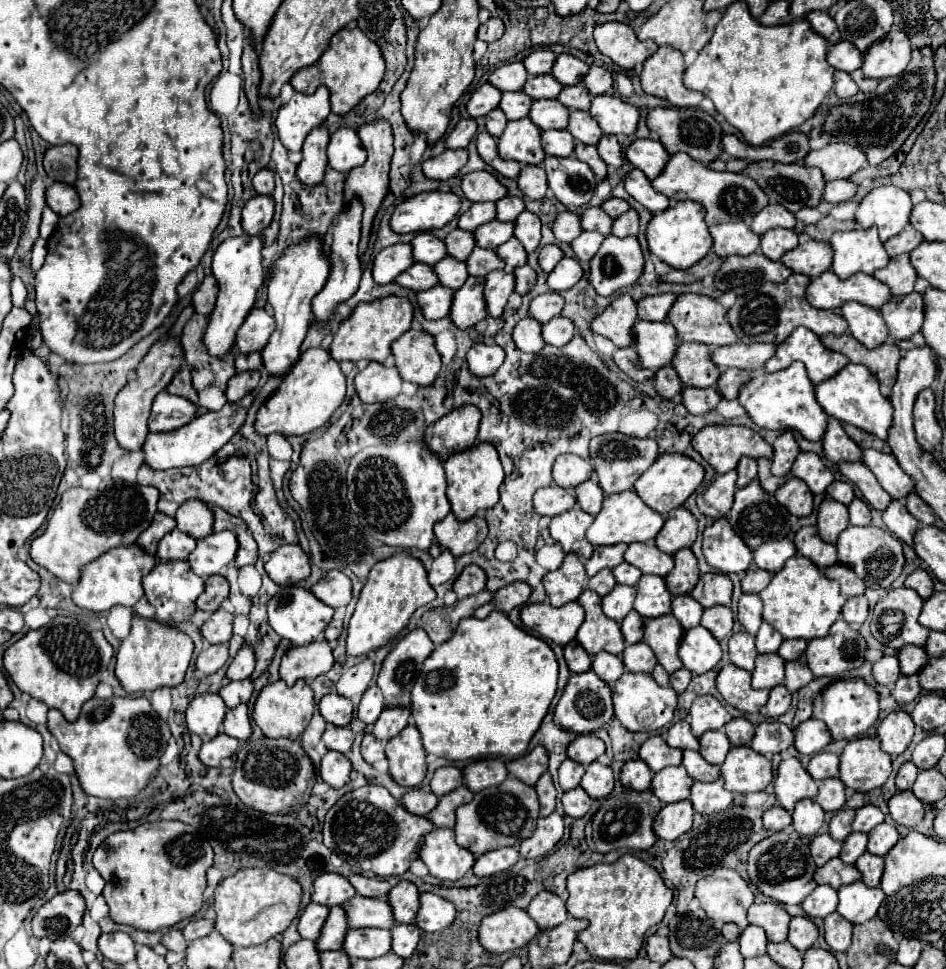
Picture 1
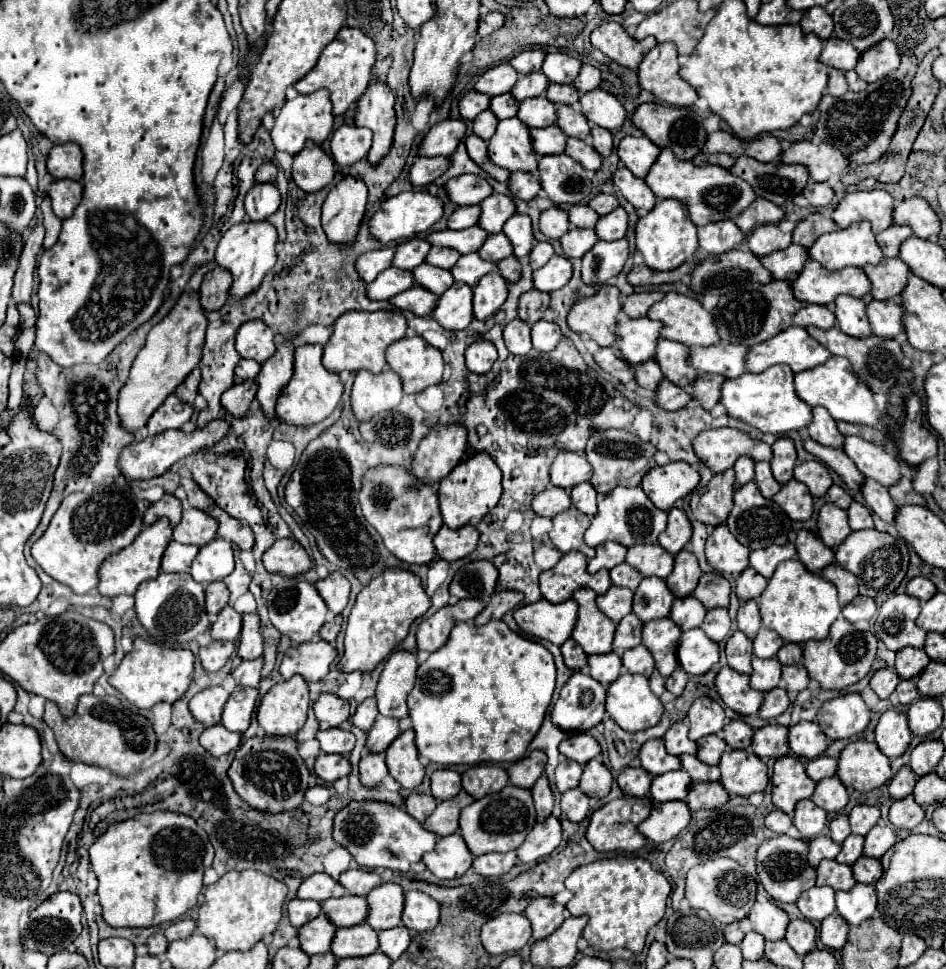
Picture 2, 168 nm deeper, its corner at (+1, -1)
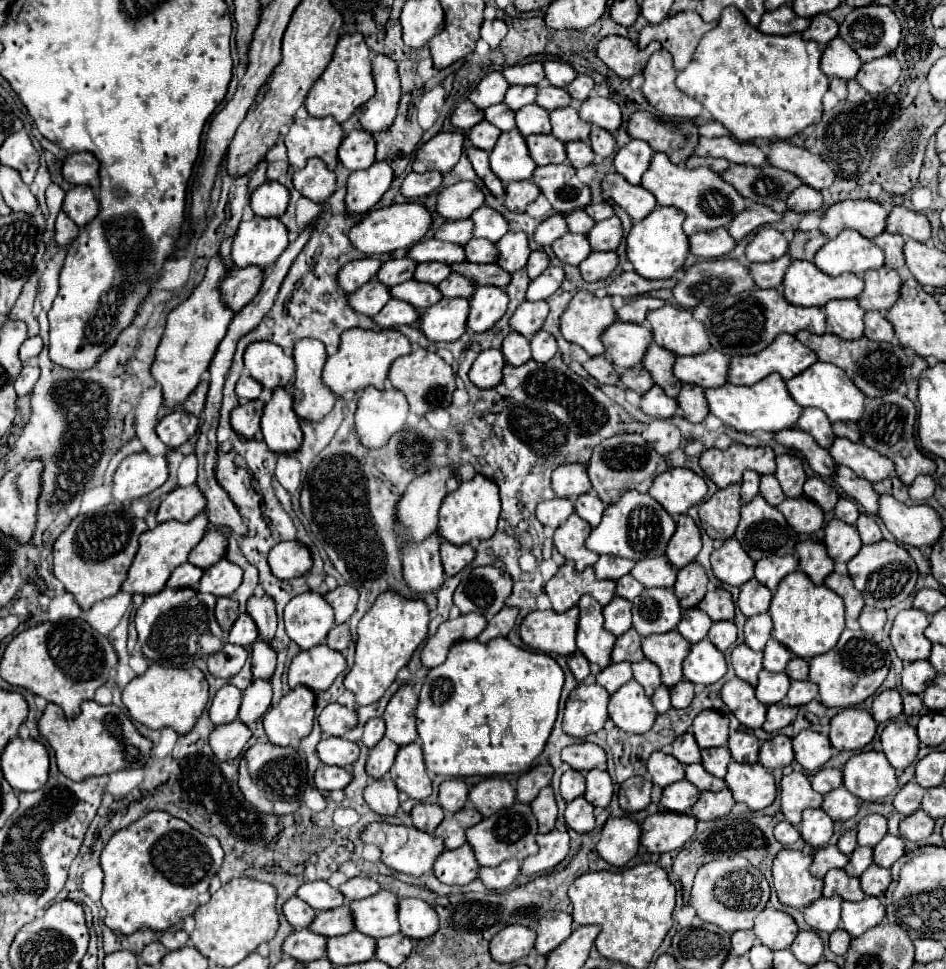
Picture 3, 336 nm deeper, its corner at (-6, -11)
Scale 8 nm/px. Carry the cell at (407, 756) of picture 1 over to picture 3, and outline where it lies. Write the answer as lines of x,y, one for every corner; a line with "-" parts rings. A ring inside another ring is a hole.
417,742
399,748
395,764
389,770
399,792
405,792
409,798
423,802
431,794
431,778
425,772
423,752

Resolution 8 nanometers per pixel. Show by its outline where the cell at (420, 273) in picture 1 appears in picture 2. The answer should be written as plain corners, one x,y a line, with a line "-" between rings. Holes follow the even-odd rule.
388,268
388,272
382,272
372,284
368,284
368,296
372,300
390,300
398,292
404,292
414,286
414,276
410,270
400,268

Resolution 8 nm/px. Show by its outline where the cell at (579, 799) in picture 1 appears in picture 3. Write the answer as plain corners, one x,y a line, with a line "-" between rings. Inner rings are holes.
581,796
581,798
575,798
573,802
567,804
567,810
565,810
565,824
579,832
579,834
585,834
585,832
591,832
595,828
595,816
593,816
593,806

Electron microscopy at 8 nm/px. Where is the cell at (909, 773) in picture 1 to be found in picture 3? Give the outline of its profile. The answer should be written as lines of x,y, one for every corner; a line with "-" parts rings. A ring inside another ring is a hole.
909,782
909,784
905,784
905,786
895,794
893,806
895,806
895,810
901,812
903,816
911,816
913,812
919,810
921,800
923,800
923,794
925,794
925,790
923,790
919,784

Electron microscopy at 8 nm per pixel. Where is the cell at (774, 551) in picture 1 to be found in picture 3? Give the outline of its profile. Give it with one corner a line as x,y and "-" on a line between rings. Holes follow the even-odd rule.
769,556
761,558
755,566
755,578
765,584
771,592
775,592
777,584
791,572
797,570
797,558
795,556

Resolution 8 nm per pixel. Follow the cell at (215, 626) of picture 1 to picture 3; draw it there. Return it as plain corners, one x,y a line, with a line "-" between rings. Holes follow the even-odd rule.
241,614
229,632
229,642
247,646
247,644
253,644
257,638
259,638
257,624
253,622
253,618
249,614

